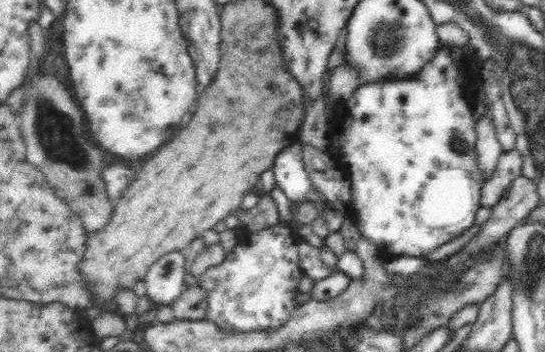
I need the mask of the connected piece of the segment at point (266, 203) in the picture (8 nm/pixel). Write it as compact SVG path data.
M267 193L260 194L259 205L248 210L243 208L233 211L239 219L239 227L255 232L277 225L278 211Z

